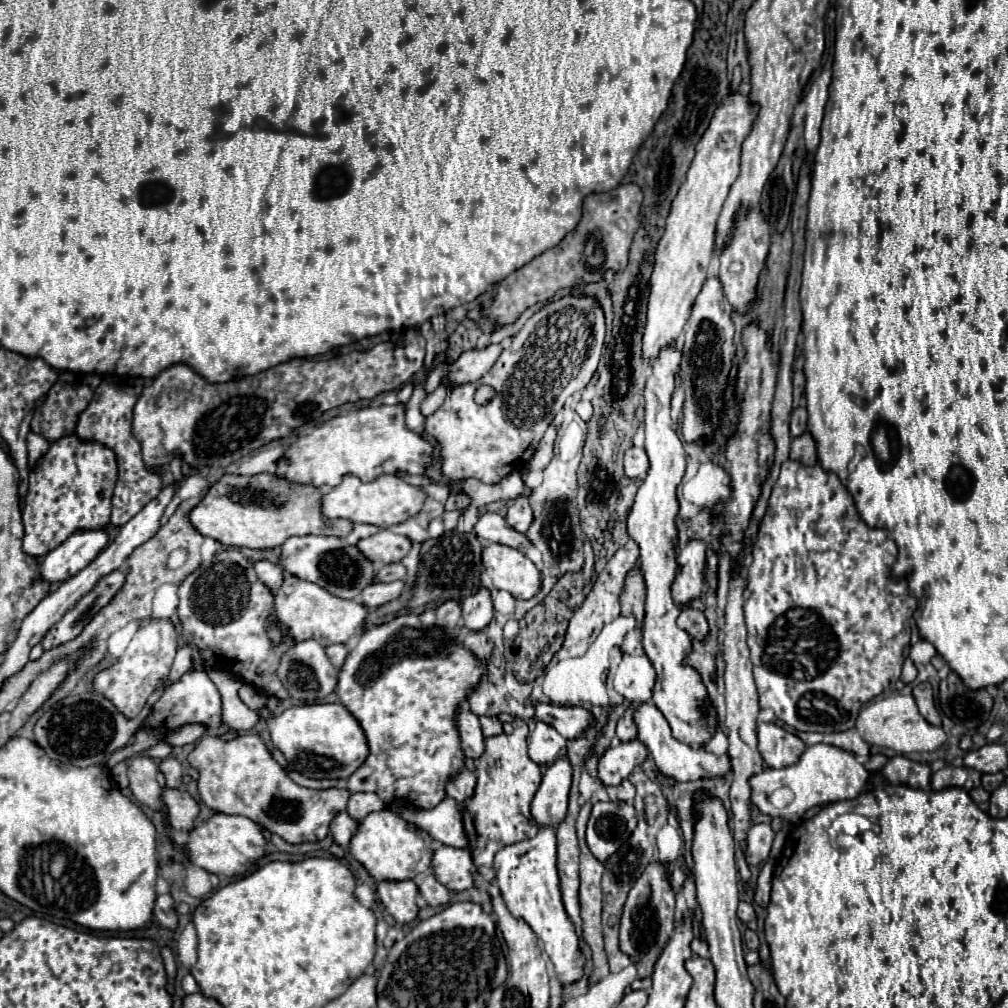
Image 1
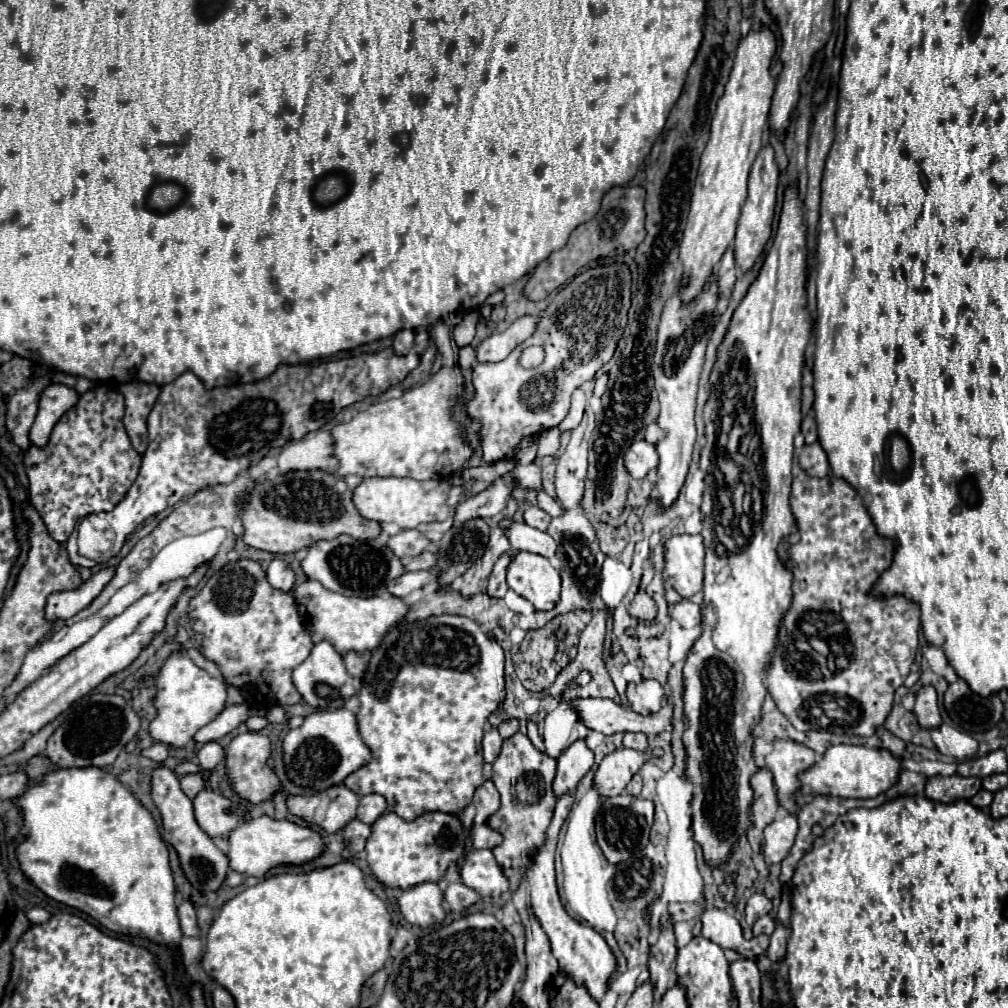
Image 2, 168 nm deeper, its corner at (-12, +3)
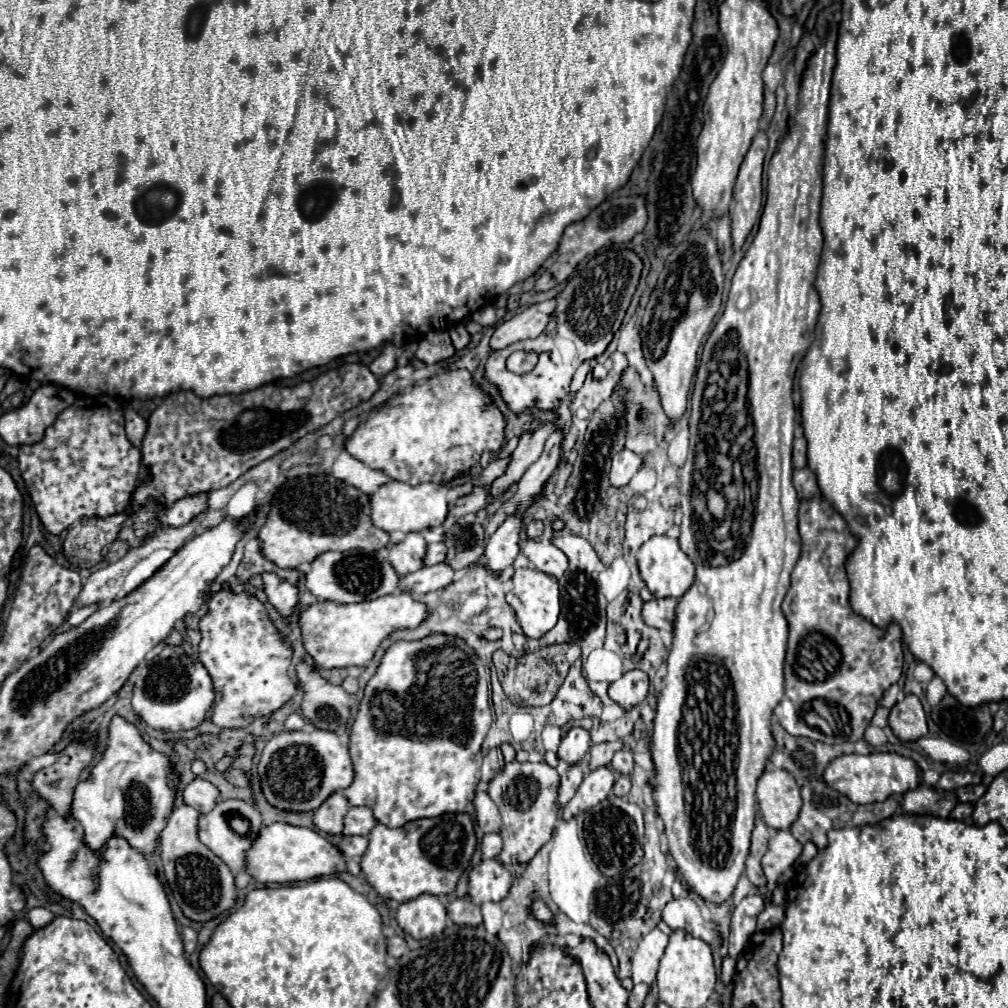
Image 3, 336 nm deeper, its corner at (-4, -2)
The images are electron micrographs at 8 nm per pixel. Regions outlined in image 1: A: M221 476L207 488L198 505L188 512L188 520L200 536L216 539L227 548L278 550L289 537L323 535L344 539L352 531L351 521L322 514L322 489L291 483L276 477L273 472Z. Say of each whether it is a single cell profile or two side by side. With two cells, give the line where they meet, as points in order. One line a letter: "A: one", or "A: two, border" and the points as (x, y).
A: one

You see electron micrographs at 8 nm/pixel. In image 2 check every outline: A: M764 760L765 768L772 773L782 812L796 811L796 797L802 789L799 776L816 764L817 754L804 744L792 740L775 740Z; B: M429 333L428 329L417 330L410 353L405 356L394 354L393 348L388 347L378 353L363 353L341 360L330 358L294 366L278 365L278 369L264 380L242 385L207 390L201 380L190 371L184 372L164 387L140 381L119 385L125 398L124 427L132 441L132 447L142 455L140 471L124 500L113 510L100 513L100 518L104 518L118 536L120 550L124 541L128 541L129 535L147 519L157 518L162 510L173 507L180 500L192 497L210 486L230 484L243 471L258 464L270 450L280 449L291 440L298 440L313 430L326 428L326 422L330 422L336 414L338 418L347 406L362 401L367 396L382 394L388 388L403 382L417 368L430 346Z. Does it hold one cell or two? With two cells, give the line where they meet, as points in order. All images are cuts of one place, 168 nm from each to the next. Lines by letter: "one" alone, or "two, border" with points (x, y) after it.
A: one
B: two, border (161, 387), (146, 418), (147, 443), (143, 455)

